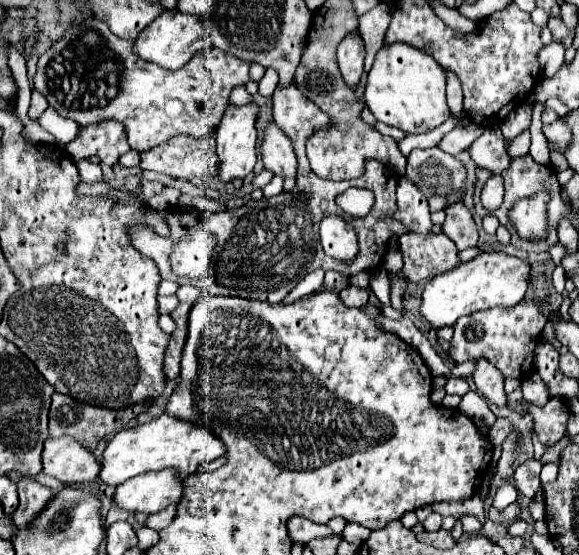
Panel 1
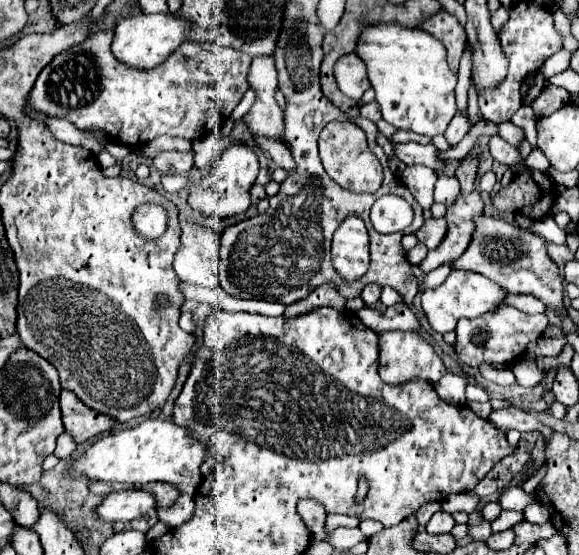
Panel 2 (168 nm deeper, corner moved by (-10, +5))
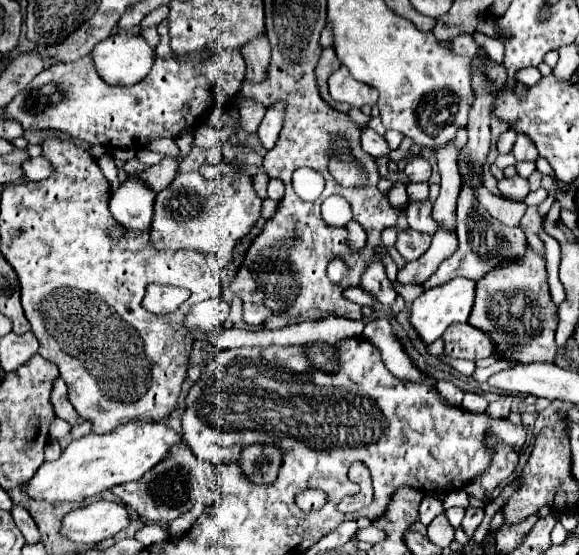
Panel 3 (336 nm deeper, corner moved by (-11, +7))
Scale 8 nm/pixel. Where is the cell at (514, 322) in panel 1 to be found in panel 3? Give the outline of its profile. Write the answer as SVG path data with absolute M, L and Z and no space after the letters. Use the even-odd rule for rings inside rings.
M452 324L442 334L444 354L450 358L464 360L480 360L494 354L494 346L490 338L470 324Z

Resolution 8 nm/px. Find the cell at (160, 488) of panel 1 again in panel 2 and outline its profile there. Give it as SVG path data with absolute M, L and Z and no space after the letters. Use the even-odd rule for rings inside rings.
M129 488L129 490L121 490L121 492L111 492L101 502L97 512L103 522L113 524L117 520L121 520L121 522L135 520L153 508L155 508L155 496L151 496L151 492Z

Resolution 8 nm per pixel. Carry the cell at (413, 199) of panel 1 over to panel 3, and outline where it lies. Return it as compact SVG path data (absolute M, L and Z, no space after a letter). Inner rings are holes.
M420 156L410 158L408 164L406 164L406 168L404 168L404 174L406 174L406 178L410 182L428 182L430 172L432 172L432 168L430 168L428 160L424 160Z

